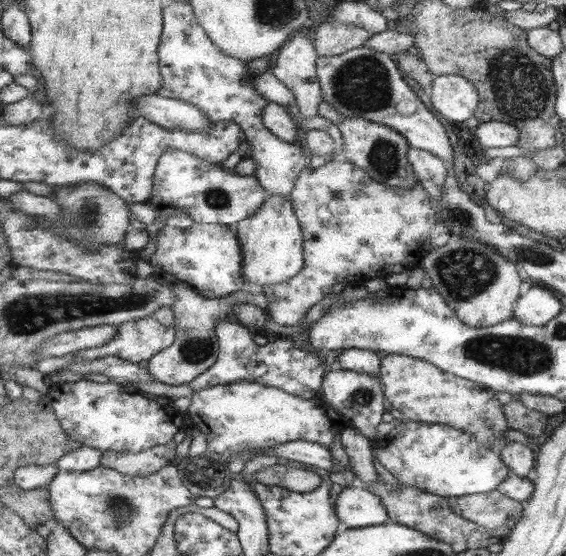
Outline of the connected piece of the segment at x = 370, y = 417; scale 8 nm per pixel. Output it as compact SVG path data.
M341 369L339 371L328 371L323 381L320 396L323 396L322 401L329 403L335 410L349 418L353 427L358 428L362 435L368 437L372 442L378 436L378 425L384 421L382 417L386 413L384 387L385 384L381 377Z

